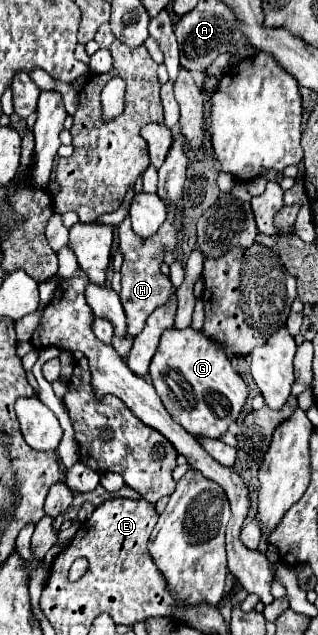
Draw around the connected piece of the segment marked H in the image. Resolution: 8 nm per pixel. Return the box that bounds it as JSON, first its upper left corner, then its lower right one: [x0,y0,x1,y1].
[118,209,176,337]

